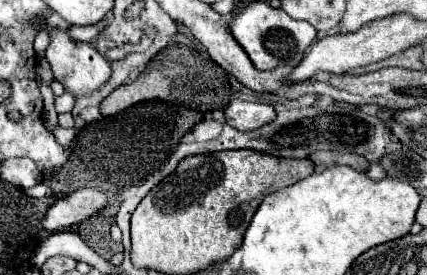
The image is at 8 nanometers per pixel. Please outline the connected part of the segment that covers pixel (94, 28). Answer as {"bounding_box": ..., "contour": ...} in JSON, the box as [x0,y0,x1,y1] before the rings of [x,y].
{"bounding_box":[68,17,108,41],"contour":[[[104,17],[102,21],[94,23],[94,25],[74,25],[74,27],[70,27],[70,29],[68,29],[68,33],[70,33],[70,37],[74,37],[74,39],[94,41],[106,25],[108,25],[108,19]]]}

